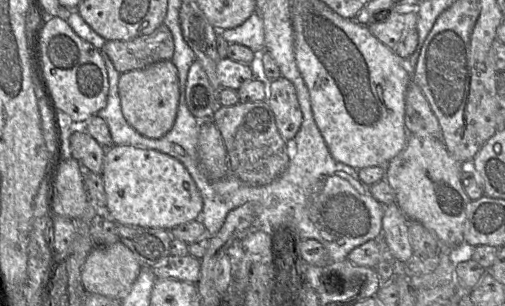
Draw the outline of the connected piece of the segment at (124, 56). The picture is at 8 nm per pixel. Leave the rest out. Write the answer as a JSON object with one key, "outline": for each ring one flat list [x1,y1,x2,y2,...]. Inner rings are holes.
{"outline":[[161,24,148,35,138,36,131,40,106,41,102,50,108,55,115,70,121,74,144,68,158,61,171,60,174,44,169,29,164,24]]}

